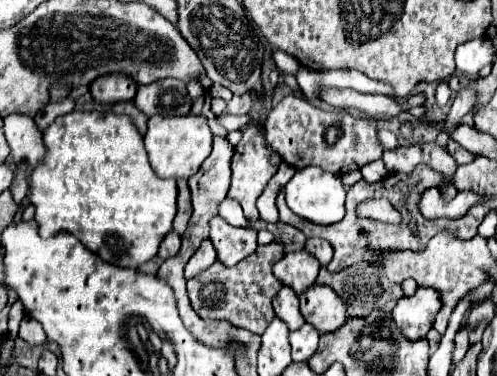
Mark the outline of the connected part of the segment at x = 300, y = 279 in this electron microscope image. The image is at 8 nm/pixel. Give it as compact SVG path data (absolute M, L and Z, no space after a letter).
M295 251L287 253L281 261L277 261L273 273L283 285L291 287L297 295L301 295L305 289L309 289L315 283L319 269L321 263L311 253Z

